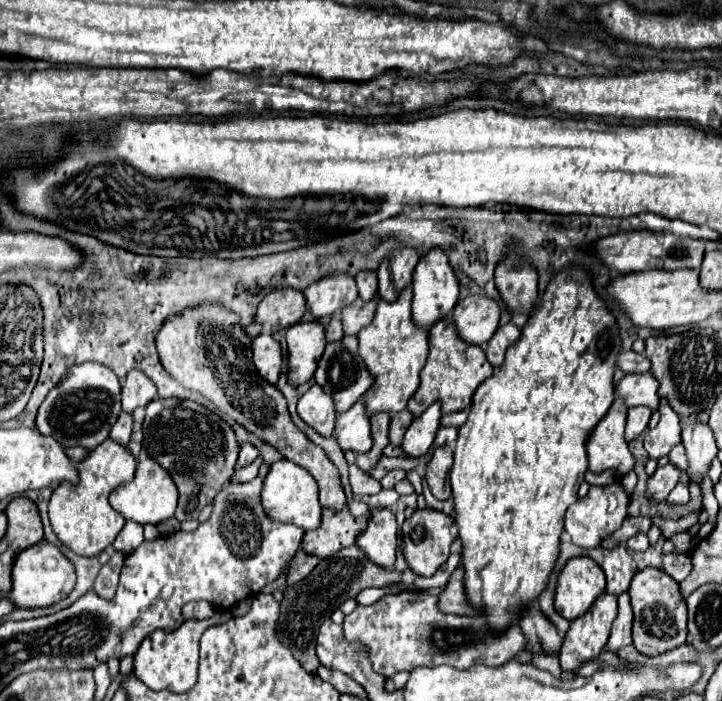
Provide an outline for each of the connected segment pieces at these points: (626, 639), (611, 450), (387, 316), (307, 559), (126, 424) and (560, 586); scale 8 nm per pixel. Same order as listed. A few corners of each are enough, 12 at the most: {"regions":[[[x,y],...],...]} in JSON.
{"regions":[[[629,594],[619,596],[619,614],[607,650],[631,644],[633,610]],[[617,398],[589,436],[591,472],[623,476],[635,458],[625,442],[627,406]],[[413,292],[379,300],[359,332],[375,376],[369,416],[401,412],[419,386],[427,330],[411,318]],[[299,550],[289,568],[287,586],[301,582],[319,558]],[[121,410],[111,438],[127,446],[133,416]],[[571,558],[557,578],[555,610],[575,620],[603,592],[595,560]]]}

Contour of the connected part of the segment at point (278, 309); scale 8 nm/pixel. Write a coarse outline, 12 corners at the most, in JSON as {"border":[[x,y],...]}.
{"border":[[277,288],[257,306],[255,322],[291,326],[305,314],[305,296]]}

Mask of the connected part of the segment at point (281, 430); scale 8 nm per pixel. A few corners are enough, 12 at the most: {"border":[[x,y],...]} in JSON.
{"border":[[223,304],[169,316],[163,368],[345,508],[335,464],[253,366],[251,338]]}

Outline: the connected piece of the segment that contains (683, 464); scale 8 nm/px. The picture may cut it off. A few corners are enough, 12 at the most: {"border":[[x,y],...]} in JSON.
{"border":[[683,444],[669,452],[669,462],[675,464],[679,470],[688,471],[687,456]]}

